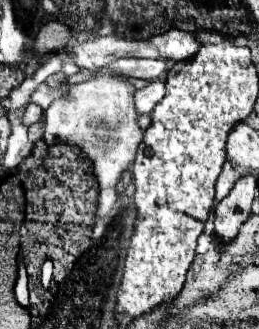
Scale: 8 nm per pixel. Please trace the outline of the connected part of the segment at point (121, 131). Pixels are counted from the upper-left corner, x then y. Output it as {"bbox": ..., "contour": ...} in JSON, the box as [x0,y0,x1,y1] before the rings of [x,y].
{"bbox":[44,69,142,217],"contour":[[[98,69],[96,77],[78,85],[68,85],[70,91],[56,99],[46,109],[44,141],[52,145],[56,139],[78,145],[94,163],[94,175],[100,185],[98,217],[108,215],[116,201],[116,183],[124,169],[128,169],[136,157],[142,141],[142,131],[136,123],[138,113],[134,109],[134,87],[126,81],[126,75]]]}

